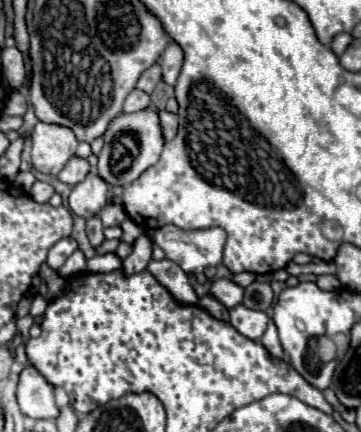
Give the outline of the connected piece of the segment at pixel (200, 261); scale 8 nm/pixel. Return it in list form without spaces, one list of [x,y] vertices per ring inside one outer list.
[[[172,224],[168,226],[162,226],[162,228],[156,228],[154,230],[154,244],[158,244],[164,252],[166,252],[166,258],[180,264],[180,268],[186,272],[186,274],[192,274],[192,272],[202,272],[206,266],[218,266],[222,262],[222,250],[224,250],[224,242],[226,242],[226,232],[222,228],[206,228],[206,230],[182,230],[182,228],[176,228]]]

